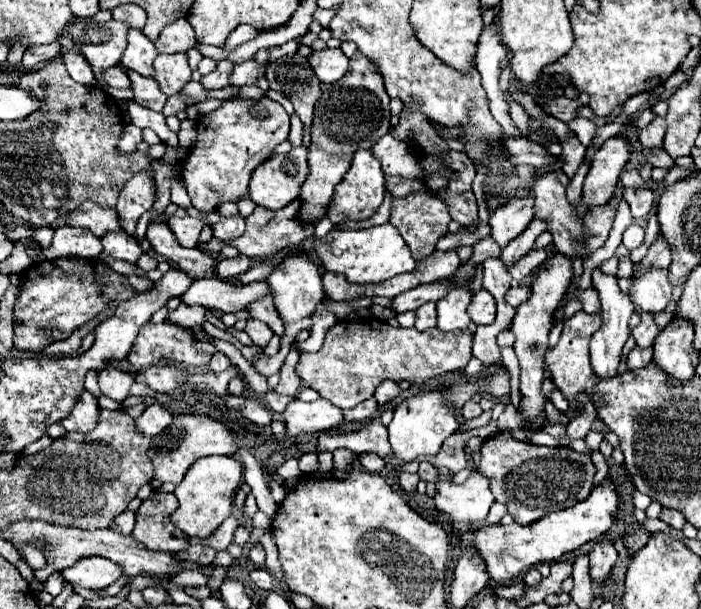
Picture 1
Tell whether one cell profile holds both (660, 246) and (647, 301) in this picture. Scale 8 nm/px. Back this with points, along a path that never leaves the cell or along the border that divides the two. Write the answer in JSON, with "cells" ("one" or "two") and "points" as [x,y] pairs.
{"cells":"two","points":[[636,269],[639,270],[639,272],[642,272],[643,270],[649,268],[669,268]]}

